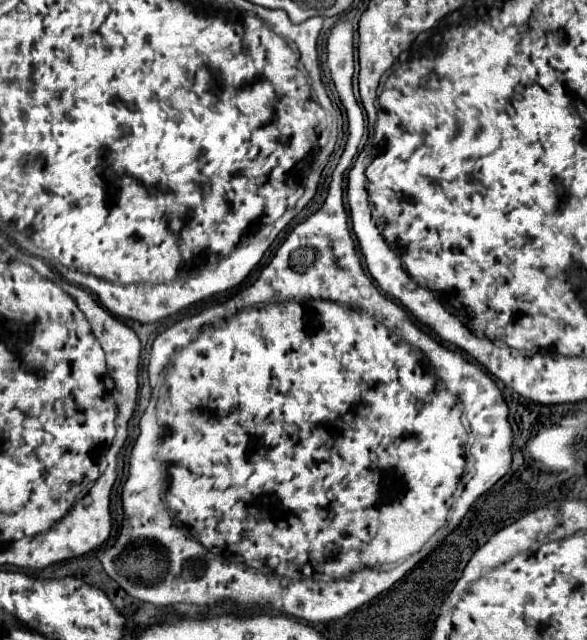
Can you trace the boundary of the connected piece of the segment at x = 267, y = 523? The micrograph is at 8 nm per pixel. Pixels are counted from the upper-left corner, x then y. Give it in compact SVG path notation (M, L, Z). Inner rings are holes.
M340 21L340 23L336 23L336 27L334 27L334 29L330 31L330 35L328 35L326 53L328 53L328 61L326 61L326 63L328 63L328 69L330 69L330 77L332 77L332 81L334 81L334 85L336 85L336 91L338 91L338 95L340 95L340 101L342 101L342 105L344 105L344 109L346 109L346 117L348 117L348 141L346 141L344 153L342 153L342 157L340 157L340 161L338 161L338 165L336 165L336 169L334 169L334 173L332 173L330 191L328 191L328 197L326 197L322 209L316 211L312 217L308 217L304 223L296 225L294 231L288 235L288 239L282 243L282 247L276 251L276 255L274 255L274 259L270 261L270 265L262 269L260 277L258 277L252 285L240 290L235 296L226 300L226 302L215 303L207 308L205 307L200 310L199 313L188 312L187 310L185 313L185 310L182 310L170 317L160 319L160 321L155 321L150 324L142 324L132 319L121 319L138 335L142 345L138 372L139 391L137 401L150 400L150 396L147 394L148 387L160 387L160 389L158 389L158 397L153 395L147 409L142 415L142 419L140 419L140 435L138 435L138 439L136 439L134 445L132 445L132 451L130 451L130 471L128 471L128 479L126 479L126 483L124 483L124 487L122 487L122 507L124 507L122 533L128 533L128 539L134 539L134 543L128 545L128 547L124 549L124 553L120 553L120 557L112 557L112 547L110 547L110 549L104 549L104 551L100 553L100 561L102 561L104 569L106 569L106 573L108 573L108 575L110 575L128 595L132 595L132 597L136 597L136 599L140 599L140 601L158 605L158 607L166 607L166 605L174 605L174 603L192 603L192 605L214 607L214 605L218 605L218 603L222 603L222 601L232 601L232 603L236 603L240 609L270 607L270 609L274 609L274 611L278 611L278 613L284 613L284 615L290 615L290 617L296 617L296 619L304 619L304 621L308 621L308 623L338 621L338 619L346 617L350 611L356 611L358 607L362 607L362 605L364 605L364 599L366 599L366 603L368 603L368 601L372 601L376 595L380 595L382 591L391 589L396 581L400 581L400 579L404 577L404 573L408 571L408 567L401 564L404 563L408 557L416 555L420 549L423 549L426 541L430 540L429 553L427 555L434 551L440 543L442 544L445 538L459 526L452 524L450 519L450 512L452 511L453 506L452 521L458 523L458 521L462 521L462 517L470 511L472 503L474 503L482 493L486 493L498 479L502 479L502 477L510 471L510 465L512 465L512 451L510 451L510 449L512 449L512 427L510 427L510 423L508 423L508 405L506 405L506 401L504 401L504 397L502 397L498 385L492 381L492 377L488 377L488 373L486 373L480 365L468 361L460 351L454 351L454 349L444 347L444 345L438 343L434 337L430 337L428 333L424 333L422 329L418 329L418 327L410 321L406 309L400 307L400 305L396 305L392 299L384 297L384 295L374 287L372 279L364 273L364 269L362 269L362 265L360 265L360 257L356 255L354 241L352 241L352 237L350 237L348 215L346 215L346 211L344 211L342 187L340 187L340 185L342 185L342 175L344 175L344 171L350 167L352 159L354 159L354 155L356 155L356 151L358 151L362 133L364 133L364 115L362 115L362 109L358 107L356 97L354 97L354 93L352 93L352 75L354 75L354 37L352 37L352 23L350 23L350 21ZM216 399L222 401L222 403L228 399L230 403L228 403L228 405L220 405L220 409L216 409ZM172 525L180 525L182 529L186 529L186 535L188 535L190 539L176 539L176 545L169 545L169 527L172 529ZM141 538L160 541L164 547L170 549L170 553L172 553L172 555L170 555L170 557L172 557L172 567L168 569L168 557L164 557L164 549L156 549L156 547L152 547L152 545L144 545L144 541L136 541Z

